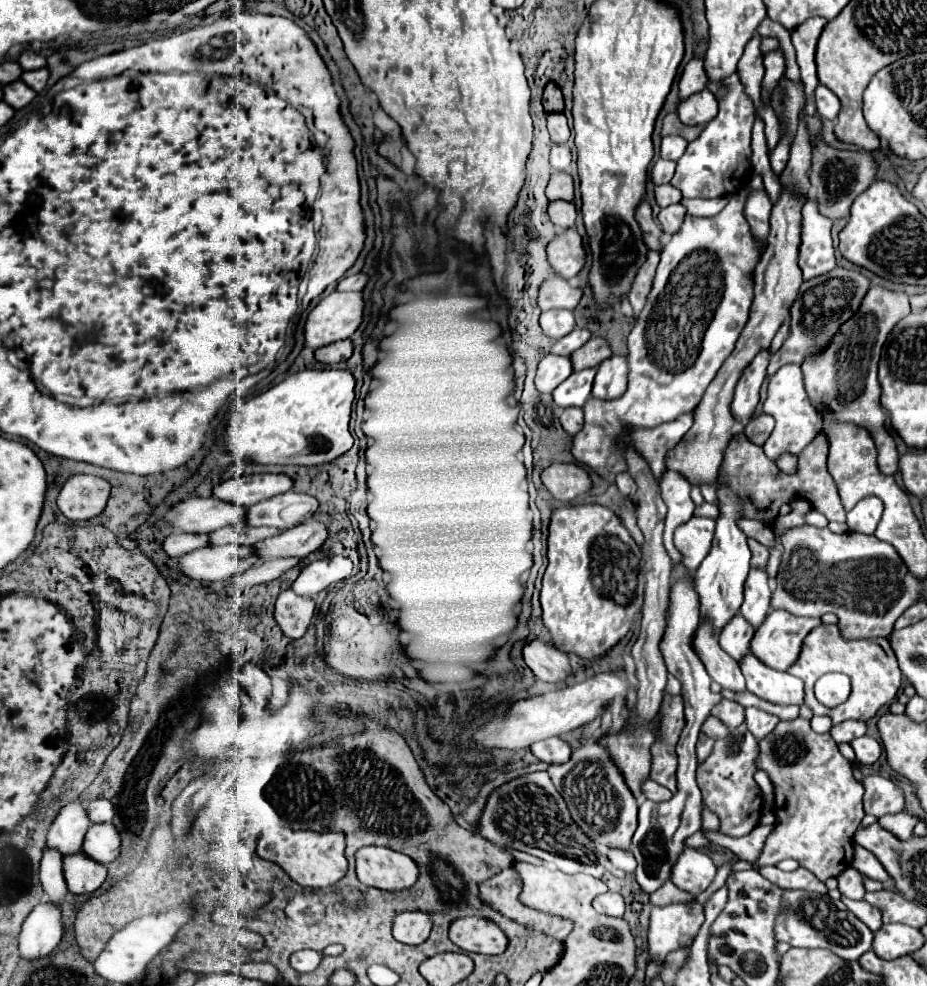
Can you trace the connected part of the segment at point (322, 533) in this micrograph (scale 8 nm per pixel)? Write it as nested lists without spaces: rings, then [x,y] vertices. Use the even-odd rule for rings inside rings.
[[[307,520],[291,530],[259,542],[255,548],[261,556],[297,556],[307,558],[311,552],[319,550],[329,538],[329,528],[323,522]]]

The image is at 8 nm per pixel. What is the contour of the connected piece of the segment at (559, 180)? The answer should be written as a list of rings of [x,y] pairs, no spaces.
[[[551,172],[551,180],[547,184],[547,198],[563,198],[563,200],[573,200],[573,178],[569,172]]]

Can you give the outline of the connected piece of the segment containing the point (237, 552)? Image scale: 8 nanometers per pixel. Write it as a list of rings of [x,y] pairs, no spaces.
[[[205,546],[191,554],[179,558],[181,572],[195,580],[209,580],[209,582],[225,582],[231,580],[235,574],[241,574],[255,566],[259,554],[255,548],[249,546]]]

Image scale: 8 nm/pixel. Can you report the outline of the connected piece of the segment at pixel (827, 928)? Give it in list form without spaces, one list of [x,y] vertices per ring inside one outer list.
[[[783,890],[783,910],[775,924],[775,940],[795,948],[827,948],[843,960],[859,960],[871,950],[873,932],[855,918],[841,900],[807,890]]]

